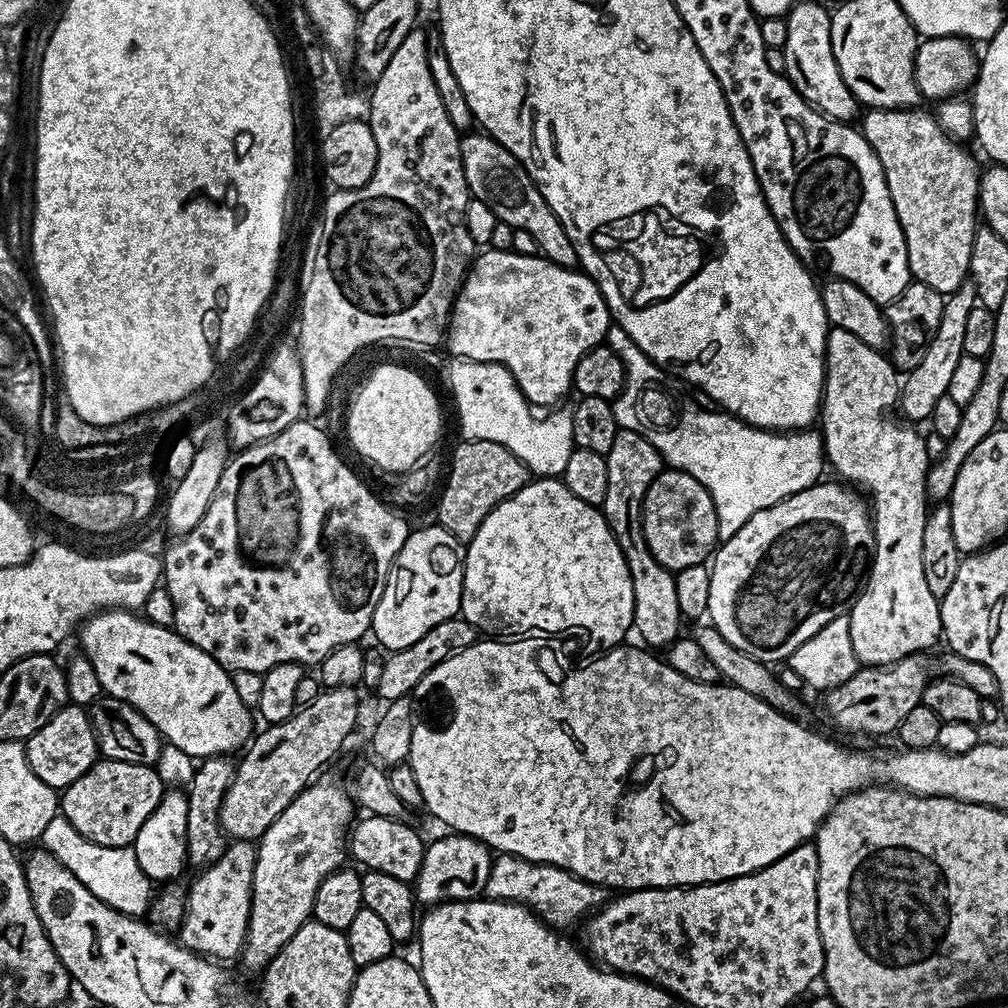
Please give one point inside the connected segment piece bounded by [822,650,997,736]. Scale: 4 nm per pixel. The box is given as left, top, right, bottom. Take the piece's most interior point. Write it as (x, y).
(874, 700)

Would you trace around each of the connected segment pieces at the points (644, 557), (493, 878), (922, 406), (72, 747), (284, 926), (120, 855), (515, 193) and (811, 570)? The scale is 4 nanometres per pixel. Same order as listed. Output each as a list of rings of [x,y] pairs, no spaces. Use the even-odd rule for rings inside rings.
[[[621,430],[614,438],[614,446],[610,446],[607,458],[610,483],[606,486],[606,498],[602,511],[604,517],[608,519],[610,530],[626,558],[626,566],[630,570],[630,578],[634,586],[632,627],[635,635],[640,635],[645,640],[643,643],[649,649],[664,650],[668,645],[673,644],[682,632],[676,578],[673,573],[658,563],[654,554],[650,554],[640,517],[644,513],[646,490],[650,490],[650,482],[654,482],[654,478],[662,470],[660,452],[649,440],[642,438],[637,432]]]
[[[507,854],[497,855],[493,859],[490,878],[486,878],[484,896],[489,900],[509,900],[511,904],[524,904],[548,927],[557,930],[568,930],[564,928],[578,923],[580,919],[583,921],[591,917],[606,900],[606,892],[601,885],[586,882],[573,872],[553,864],[533,864],[531,860]]]
[[[962,283],[958,286],[958,290],[947,293],[942,310],[942,322],[938,322],[938,330],[934,330],[934,338],[926,350],[926,358],[922,358],[918,366],[911,368],[902,380],[898,408],[904,411],[905,421],[927,421],[938,403],[938,398],[948,395],[950,378],[958,362],[964,357],[962,337],[966,334],[966,318],[970,318],[970,314],[977,311],[977,308],[976,291],[972,283]]]
[[[69,702],[63,708],[42,726],[24,744],[24,753],[30,762],[30,770],[46,782],[46,786],[57,790],[63,790],[70,787],[86,770],[90,770],[96,764],[98,759],[98,749],[96,746],[96,735],[92,729],[92,723],[88,717],[87,711],[79,708],[75,702]]]
[[[317,778],[303,788],[258,841],[250,922],[242,953],[245,966],[256,974],[263,973],[278,950],[308,923],[318,886],[345,863],[346,837],[354,820],[354,801],[345,785],[343,788],[336,780],[324,779]]]
[[[57,814],[50,820],[43,831],[40,844],[52,856],[58,858],[100,901],[106,902],[111,908],[124,912],[128,916],[140,918],[147,913],[148,906],[151,904],[152,882],[138,865],[137,855],[130,846],[104,847],[92,843],[85,836],[78,834],[62,814]]]
[[[473,130],[461,139],[463,170],[471,199],[486,202],[490,210],[494,210],[497,221],[509,224],[511,228],[527,230],[534,242],[538,242],[540,252],[545,260],[554,262],[563,268],[576,268],[580,259],[574,250],[574,242],[570,242],[570,234],[562,226],[562,222],[550,210],[546,198],[538,190],[538,186],[530,178],[528,171],[502,146],[493,136],[480,130]]]
[[[835,482],[836,484],[824,483],[811,484],[806,490],[798,490],[798,494],[794,494],[766,510],[758,510],[758,514],[754,514],[754,518],[750,518],[750,522],[746,522],[746,526],[737,528],[727,537],[728,541],[725,539],[715,549],[714,555],[711,557],[710,602],[706,613],[707,619],[718,630],[718,634],[722,634],[722,638],[726,638],[726,642],[730,642],[730,646],[758,658],[763,664],[768,664],[775,659],[788,660],[792,652],[798,650],[804,642],[818,634],[832,619],[845,615],[851,609],[852,601],[856,599],[858,589],[870,567],[874,534],[872,533],[870,508],[865,497],[855,487],[845,486],[840,482]]]

